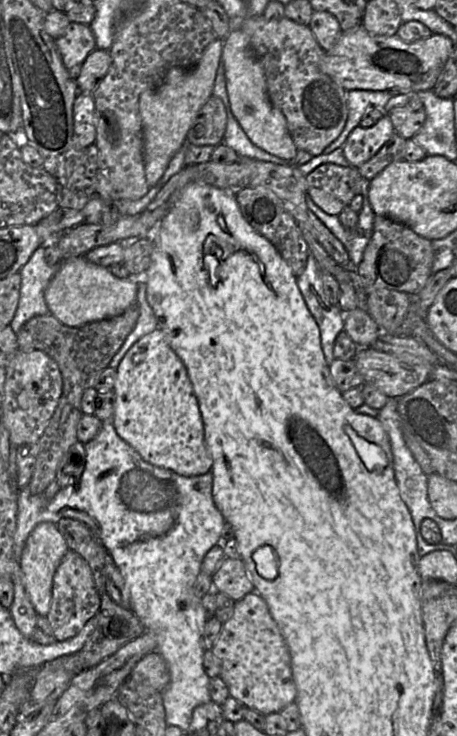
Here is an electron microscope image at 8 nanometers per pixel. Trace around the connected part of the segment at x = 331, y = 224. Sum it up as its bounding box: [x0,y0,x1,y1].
[306,195,376,266]

